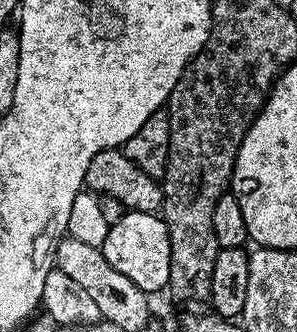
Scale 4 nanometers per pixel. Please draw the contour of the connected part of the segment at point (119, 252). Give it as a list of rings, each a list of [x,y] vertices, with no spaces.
[[[127,210],[120,222],[110,225],[108,238],[104,238],[102,247],[104,258],[112,270],[120,270],[124,278],[136,282],[140,290],[155,294],[167,287],[170,282],[170,239],[166,223],[161,215],[152,212],[131,212]]]

